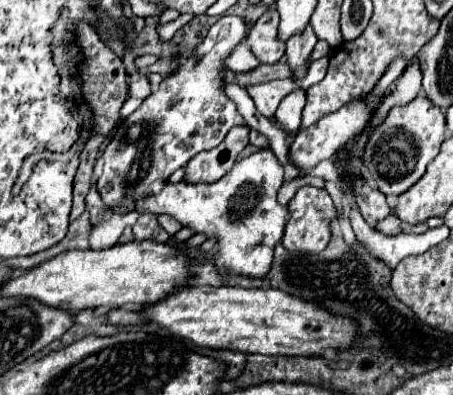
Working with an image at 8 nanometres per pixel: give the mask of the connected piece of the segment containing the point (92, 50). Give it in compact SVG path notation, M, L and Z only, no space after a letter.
M80 23L78 25L78 45L86 57L80 73L82 73L82 81L84 81L84 99L86 103L90 105L90 109L94 111L94 135L88 139L82 155L80 155L80 167L78 167L78 173L76 173L76 179L74 179L74 205L72 205L72 213L70 213L70 221L78 219L82 213L84 213L84 199L90 191L90 179L92 179L92 167L94 167L94 161L96 161L96 155L98 155L98 149L102 145L102 141L110 135L110 131L118 125L120 121L120 107L124 105L126 97L128 97L128 81L126 81L126 69L120 61L120 57L116 57L98 37L98 33L90 27L90 25L84 25Z

